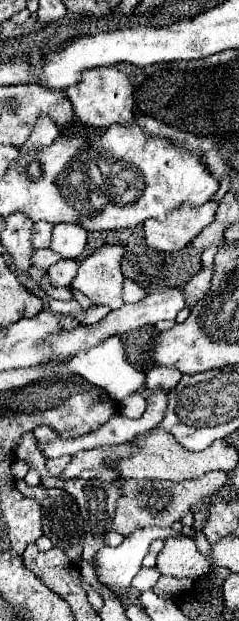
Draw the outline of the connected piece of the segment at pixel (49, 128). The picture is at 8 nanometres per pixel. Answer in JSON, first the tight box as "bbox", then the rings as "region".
{"bbox":[21,117,59,151],"region":[[[39,117],[35,123],[35,129],[25,145],[21,145],[21,151],[31,151],[43,145],[51,145],[51,141],[59,135],[59,129],[53,125],[49,117]]]}

